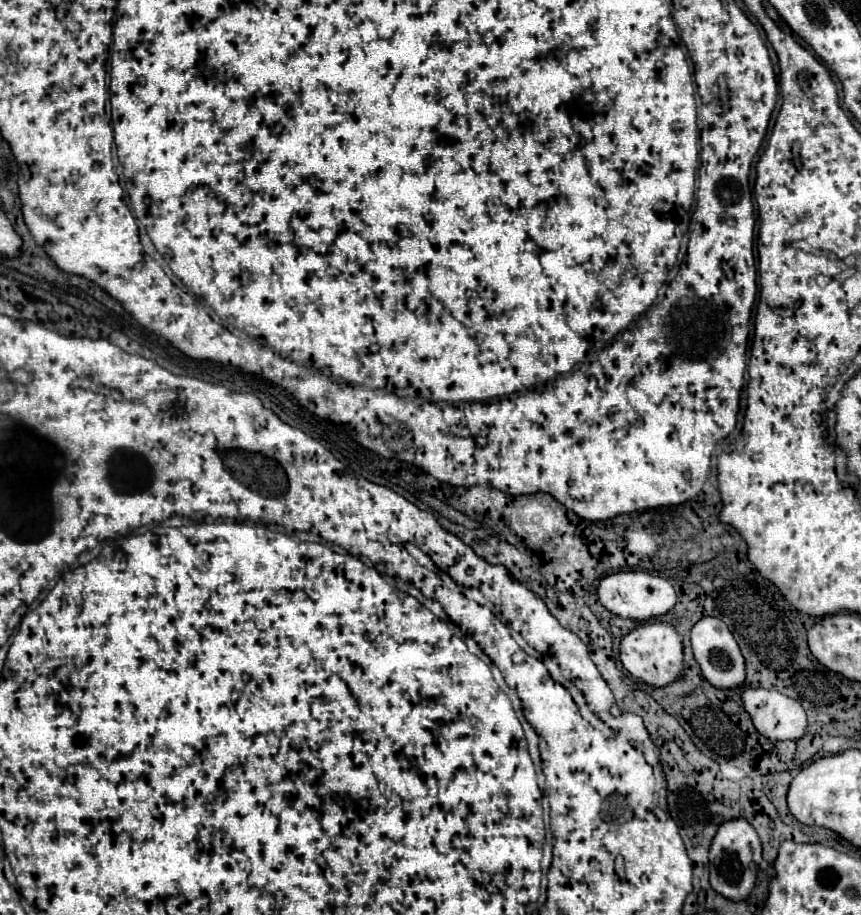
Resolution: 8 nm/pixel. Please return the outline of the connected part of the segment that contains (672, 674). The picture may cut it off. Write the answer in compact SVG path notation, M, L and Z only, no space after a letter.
M648 623L630 631L620 645L620 661L628 673L632 673L642 683L652 687L664 687L674 683L674 679L682 673L682 639L672 625L664 623Z

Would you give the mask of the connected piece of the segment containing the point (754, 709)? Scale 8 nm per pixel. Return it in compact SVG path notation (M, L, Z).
M764 688L746 689L742 701L754 727L764 737L784 741L804 735L806 713L798 701Z

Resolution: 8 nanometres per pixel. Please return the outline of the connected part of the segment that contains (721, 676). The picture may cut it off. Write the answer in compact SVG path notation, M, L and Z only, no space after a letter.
M702 617L692 627L692 651L694 651L694 659L698 661L698 665L702 669L702 675L706 677L706 681L710 685L714 685L718 689L740 689L744 685L744 681L746 681L744 657L724 621L716 619L716 617Z

